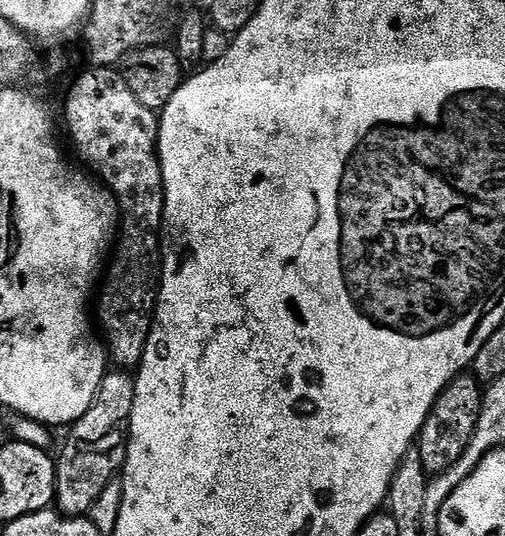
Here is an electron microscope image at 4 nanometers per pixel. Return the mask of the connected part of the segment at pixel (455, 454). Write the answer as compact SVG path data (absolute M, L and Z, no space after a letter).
M468 372L458 375L453 382L448 383L438 400L434 400L434 408L430 408L430 416L426 416L426 424L420 430L418 439L422 464L428 469L429 475L439 476L458 464L474 436L483 403L482 383Z

